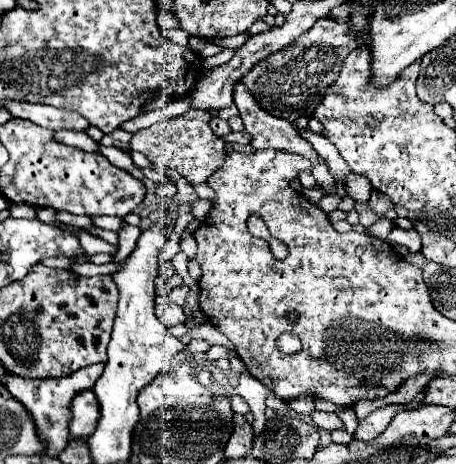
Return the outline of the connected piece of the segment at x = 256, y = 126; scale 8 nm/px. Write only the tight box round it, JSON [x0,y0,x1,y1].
[233,81,321,165]

